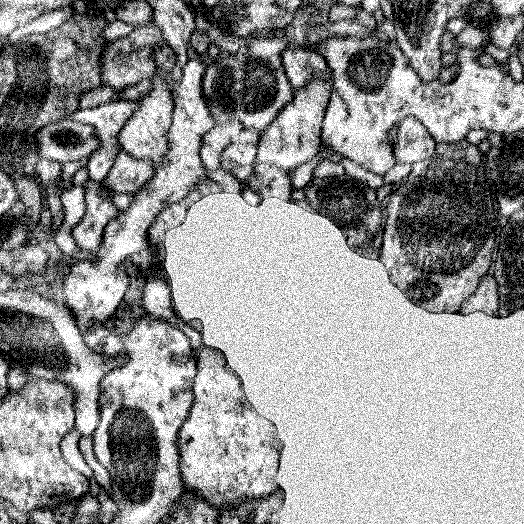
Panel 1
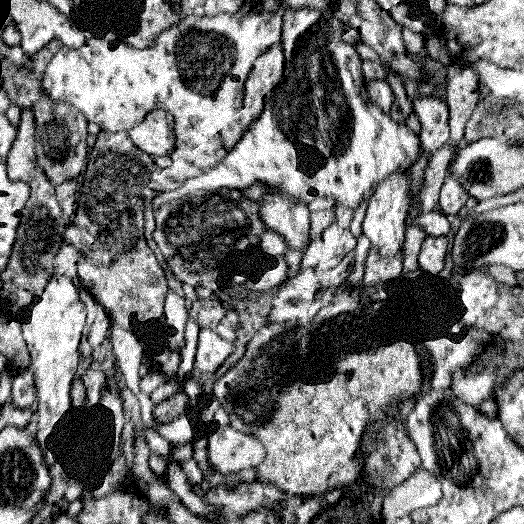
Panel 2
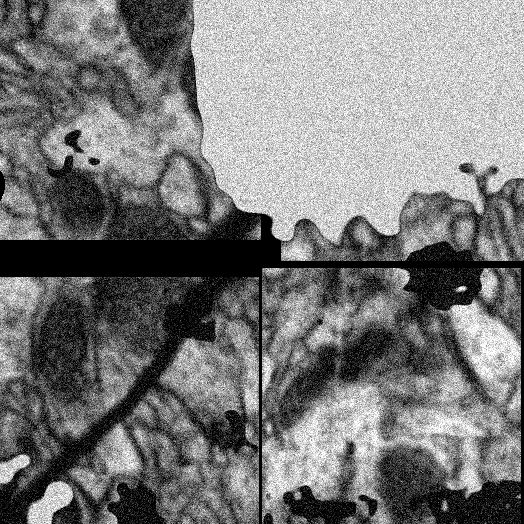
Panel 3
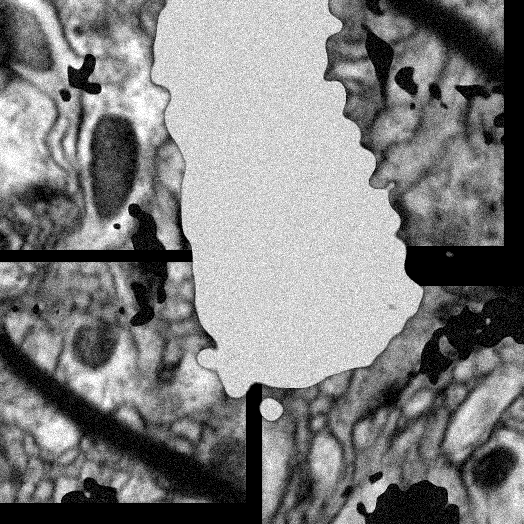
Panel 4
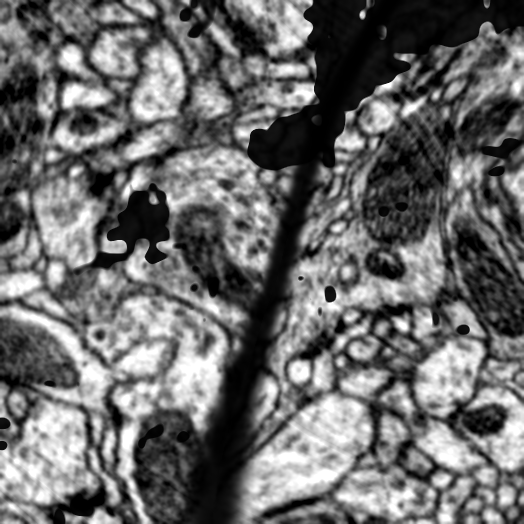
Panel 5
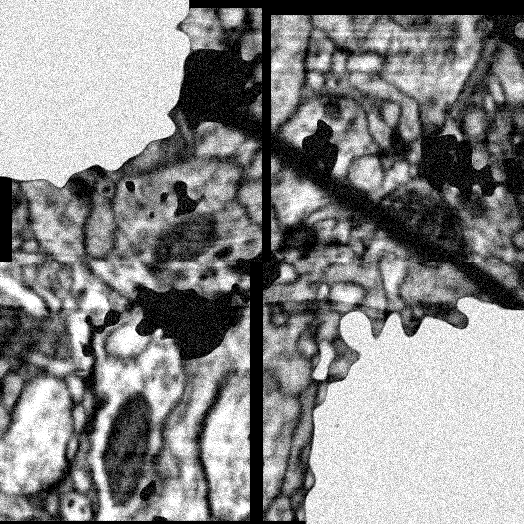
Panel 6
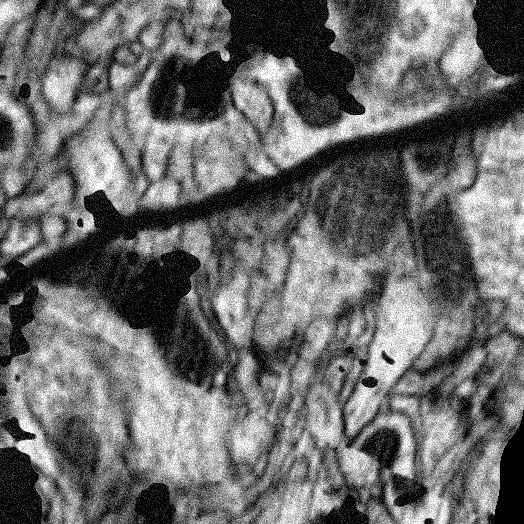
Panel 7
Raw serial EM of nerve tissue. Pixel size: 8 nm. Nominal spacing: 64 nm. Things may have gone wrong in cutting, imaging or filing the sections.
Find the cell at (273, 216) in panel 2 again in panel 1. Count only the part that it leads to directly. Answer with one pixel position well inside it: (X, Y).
(292, 141)

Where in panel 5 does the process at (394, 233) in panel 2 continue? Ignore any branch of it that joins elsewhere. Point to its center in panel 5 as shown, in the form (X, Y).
(161, 94)

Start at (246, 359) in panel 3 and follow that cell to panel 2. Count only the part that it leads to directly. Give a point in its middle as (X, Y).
(211, 351)

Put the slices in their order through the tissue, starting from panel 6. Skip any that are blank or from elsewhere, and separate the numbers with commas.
6, 5, 4, 1, 3, 7, 2

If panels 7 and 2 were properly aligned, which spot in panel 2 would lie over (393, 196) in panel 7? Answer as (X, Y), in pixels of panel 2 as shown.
(86, 193)

